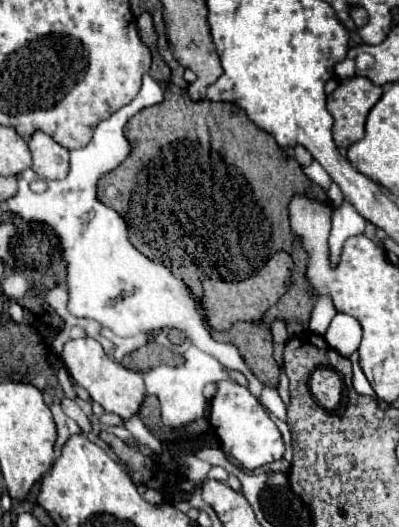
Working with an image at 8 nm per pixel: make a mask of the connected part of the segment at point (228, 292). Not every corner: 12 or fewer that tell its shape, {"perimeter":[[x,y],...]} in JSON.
{"perimeter":[[281,250],[241,282],[203,280],[213,330],[261,320],[287,290],[291,256]]}

